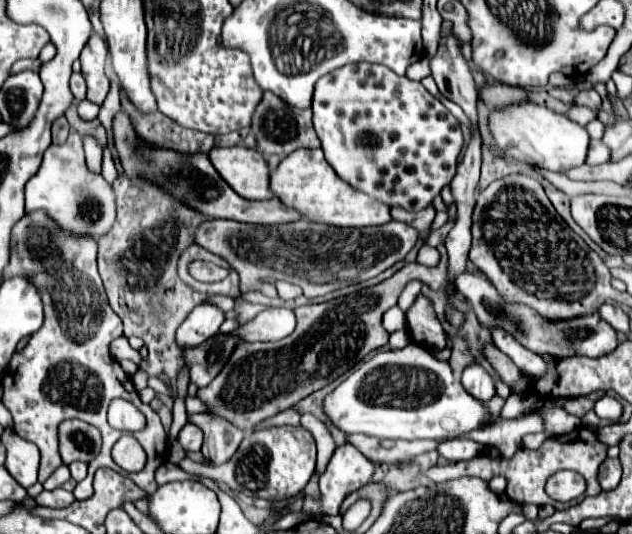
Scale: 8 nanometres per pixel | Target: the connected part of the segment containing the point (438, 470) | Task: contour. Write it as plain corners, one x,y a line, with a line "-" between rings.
577,428
571,434
565,434
561,438
551,438
547,440
539,450
525,450
519,448
519,452
511,458
511,460
489,460
487,456
477,456
473,460
463,460
463,462
453,462
447,466
433,466
425,472
421,472
423,476
427,476
433,482
447,482
453,478
461,478
461,476
479,476
483,480
491,480
493,476
501,474
507,478
507,496
517,502
517,504
535,504
535,506
545,506
545,504
553,504
556,510
566,510
572,505
580,503
578,499
569,503
553,502
547,494
545,494
545,482
549,476
553,476
559,470
573,470
579,472
586,481
586,491
584,496
595,496
601,492
601,486
597,482
597,470
601,466
601,462
605,460
605,452
607,446
601,444
595,436
593,430
587,428

